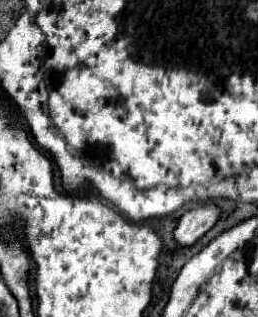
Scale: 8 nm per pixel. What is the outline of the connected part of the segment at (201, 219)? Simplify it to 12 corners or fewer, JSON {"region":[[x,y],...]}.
{"region":[[213,204],[185,212],[173,238],[195,244],[219,218]]}

